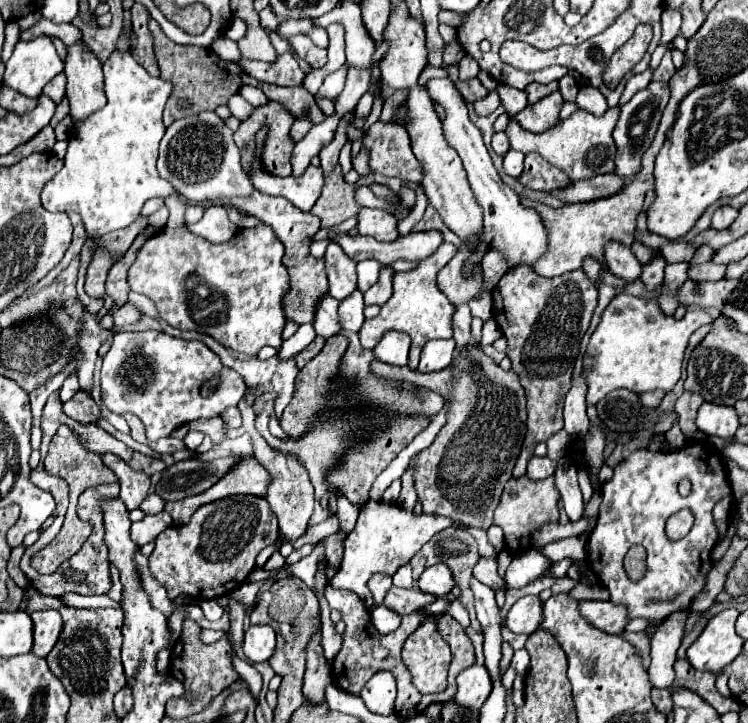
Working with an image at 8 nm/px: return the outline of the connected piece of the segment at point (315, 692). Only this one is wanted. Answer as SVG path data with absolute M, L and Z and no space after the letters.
M322 621L318 623L316 633L310 637L306 647L306 675L304 675L304 697L316 701L324 701L324 687L330 683L332 675L328 669L328 661L322 649Z

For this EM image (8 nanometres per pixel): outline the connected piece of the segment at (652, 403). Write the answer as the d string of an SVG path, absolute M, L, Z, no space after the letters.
M652 391L652 393L640 393L640 395L638 395L640 403L646 405L646 407L656 407L656 405L662 401L662 397L664 397L662 391Z

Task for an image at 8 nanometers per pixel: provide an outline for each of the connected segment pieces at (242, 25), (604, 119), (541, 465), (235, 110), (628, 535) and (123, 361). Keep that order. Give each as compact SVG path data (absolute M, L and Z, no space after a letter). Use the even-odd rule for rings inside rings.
M233 18L229 23L225 35L233 41L238 41L247 31L247 24L240 18Z
M610 107L604 115L594 115L590 111L578 109L568 119L560 121L552 131L544 131L544 133L530 133L520 123L516 123L516 119L510 119L506 127L506 135L510 139L512 149L522 153L530 153L530 151L540 153L550 165L562 169L572 181L590 179L602 173L610 173L616 167L614 161L618 149L612 139L612 131L616 127L618 115L620 115L620 107Z
M532 457L528 461L528 471L526 471L526 477L532 479L532 481L540 481L540 479L546 479L550 477L552 473L556 471L556 463L550 461L548 457Z
M236 93L236 97L230 97L228 99L228 107L230 107L230 111L232 111L232 115L236 117L236 119L246 119L250 113L252 113L252 105L250 105L240 93Z
M688 441L682 449L674 451L652 453L638 449L614 467L614 477L610 481L602 483L600 515L588 537L584 565L596 575L598 583L608 589L610 601L626 607L628 619L644 617L648 621L644 631L648 639L654 637L656 629L672 613L690 613L694 599L704 591L706 575L712 569L710 553L720 535L712 509L728 495L732 495L732 489L720 451L698 441ZM680 479L690 479L692 483L692 493L688 497L678 495ZM680 509L690 509L696 523L684 539L670 541L664 533L664 525L666 519ZM634 545L642 545L648 553L646 575L638 583L632 583L622 567L624 555ZM648 599L656 599L656 603L650 605Z
M118 333L114 335L114 343L110 351L104 355L104 365L102 365L102 403L118 415L124 413L134 413L136 417L142 419L146 427L146 437L148 441L158 441L162 437L168 437L176 427L190 423L194 419L202 417L216 417L220 415L226 407L238 405L238 401L244 397L246 383L240 373L234 369L222 365L220 357L202 341L186 341L186 339L176 339L166 333ZM218 377L216 391L210 393L208 397L200 395L202 385Z

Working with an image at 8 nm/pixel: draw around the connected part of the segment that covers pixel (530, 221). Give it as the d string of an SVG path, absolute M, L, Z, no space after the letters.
M450 77L430 79L426 83L426 89L428 89L430 99L444 109L444 119L442 119L444 137L460 155L464 169L468 173L470 187L476 195L476 201L480 203L480 207L484 211L484 243L488 245L488 249L500 253L512 267L518 267L518 265L532 267L548 251L548 229L546 229L540 213L534 207L524 207L520 203L520 197L508 185L504 185L500 181L500 177L492 165L492 159L488 155L488 149L484 147L482 133L468 119L466 101L462 99L454 81Z

